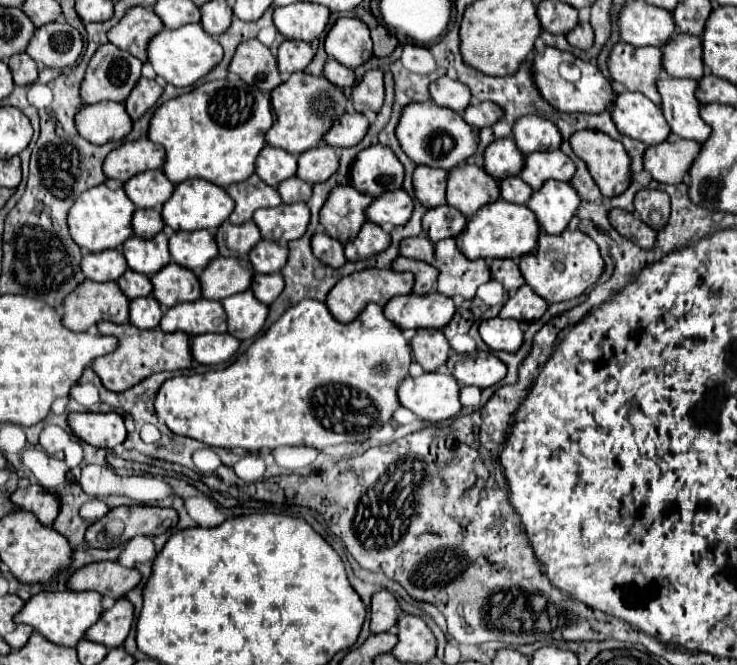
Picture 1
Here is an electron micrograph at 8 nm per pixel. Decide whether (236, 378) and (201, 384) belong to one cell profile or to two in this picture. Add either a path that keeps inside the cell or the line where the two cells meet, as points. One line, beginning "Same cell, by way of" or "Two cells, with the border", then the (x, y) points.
Same cell, by way of (218, 375)

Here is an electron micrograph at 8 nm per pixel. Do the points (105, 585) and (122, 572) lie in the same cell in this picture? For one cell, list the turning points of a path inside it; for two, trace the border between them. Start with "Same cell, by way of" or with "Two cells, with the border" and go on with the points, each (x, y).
Same cell, by way of (112, 581)

